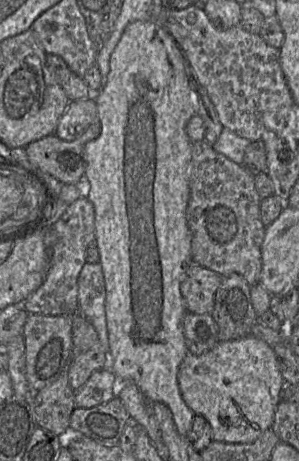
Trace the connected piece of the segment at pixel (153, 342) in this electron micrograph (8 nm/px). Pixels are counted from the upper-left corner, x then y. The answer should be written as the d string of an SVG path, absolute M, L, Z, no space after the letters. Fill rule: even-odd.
M153 20L134 21L125 27L110 56L109 73L101 89L97 94L93 94L92 98L96 100L101 132L97 138L88 141L84 146L86 161L84 177L90 184L87 198L94 206L95 243L98 247L99 262L102 266L105 280L105 314L108 331L109 367L120 381L128 381L137 385L149 403L161 402L165 404L172 413L177 432L181 436L187 437L191 431L195 413L184 402L178 385L179 367L189 353L183 332L183 318L187 310L180 287L188 268L193 264L191 257L192 234L186 218L190 195L189 176L193 142L186 133L186 125L199 111L199 96L196 90L196 83L191 76L180 47L171 34Z

